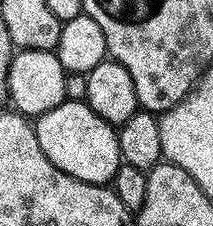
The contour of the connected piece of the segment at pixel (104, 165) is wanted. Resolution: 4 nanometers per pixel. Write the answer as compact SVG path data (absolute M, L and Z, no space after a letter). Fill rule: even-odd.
M65 99L63 104L34 121L37 142L45 150L45 158L65 170L75 180L90 184L110 185L121 163L116 129L82 100Z

